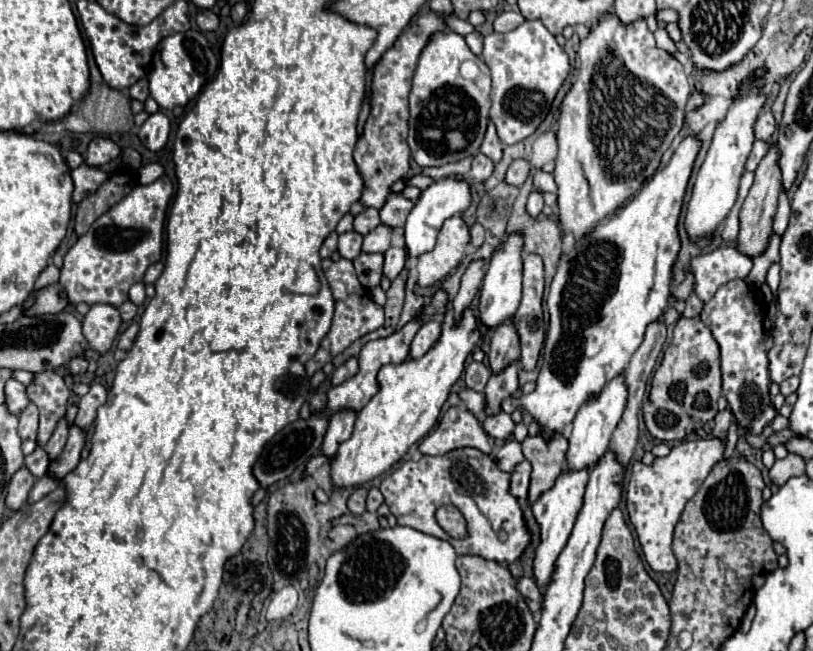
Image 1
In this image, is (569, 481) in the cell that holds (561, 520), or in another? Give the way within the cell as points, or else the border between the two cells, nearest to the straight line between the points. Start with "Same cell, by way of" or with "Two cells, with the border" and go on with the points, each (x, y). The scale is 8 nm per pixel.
Same cell, by way of (566, 507), (562, 493)

